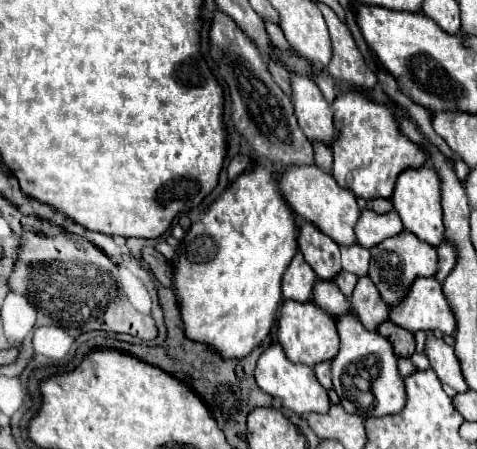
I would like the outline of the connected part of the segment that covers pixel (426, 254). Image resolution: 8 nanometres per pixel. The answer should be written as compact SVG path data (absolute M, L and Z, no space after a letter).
M402 231L398 237L390 237L382 243L378 243L374 249L370 249L372 259L370 259L370 279L374 281L374 285L378 287L384 303L394 305L398 303L408 287L412 285L412 281L416 277L434 277L436 273L436 249L432 245L426 245L422 241L418 241L412 233Z

